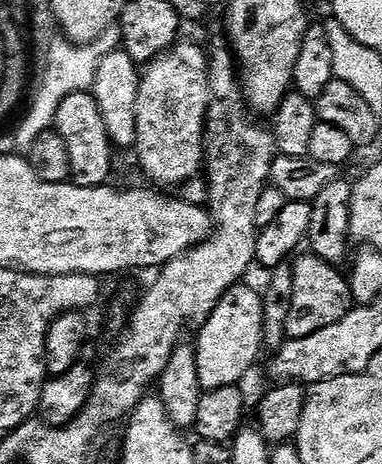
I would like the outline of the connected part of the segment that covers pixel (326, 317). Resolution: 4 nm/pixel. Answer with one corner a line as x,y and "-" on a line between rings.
303,254
294,260
291,268
293,305
289,309
289,321
285,321
287,339
309,337
313,333
317,333
317,329
326,329
329,325
337,325
337,321
341,321
341,317
345,317
353,306
348,276
344,272
342,275
338,266
329,264
316,255

